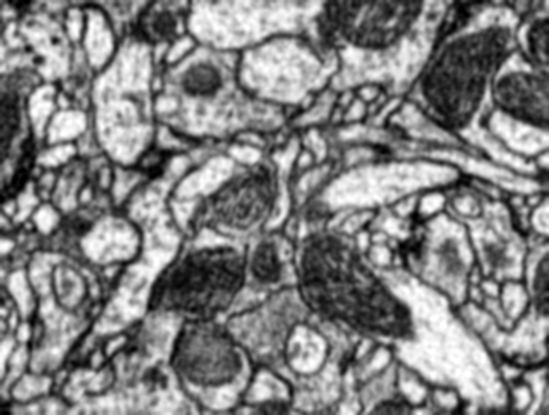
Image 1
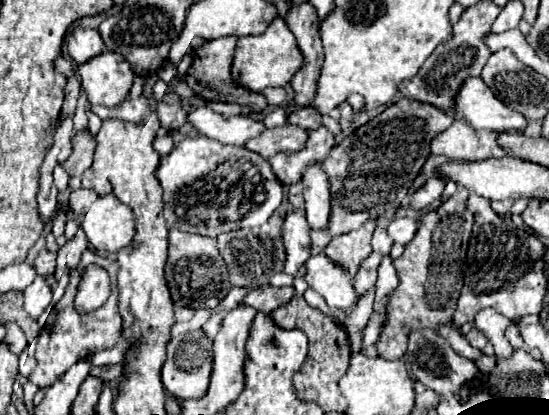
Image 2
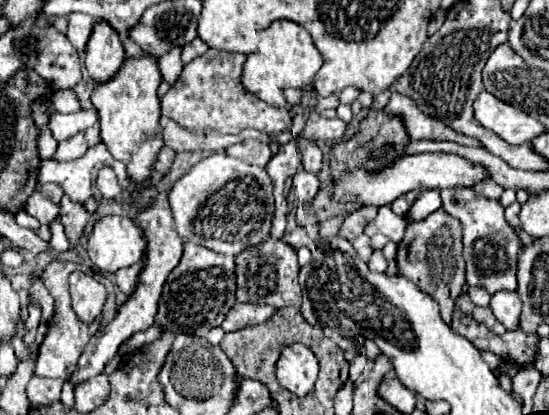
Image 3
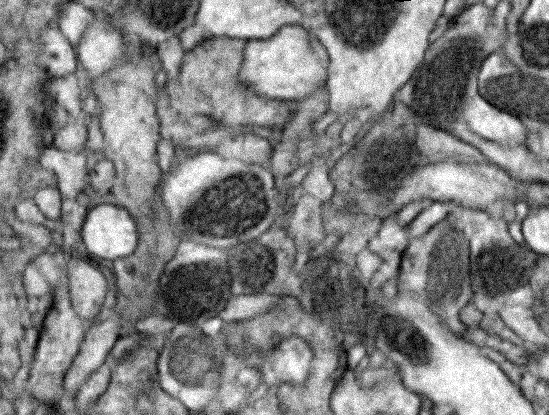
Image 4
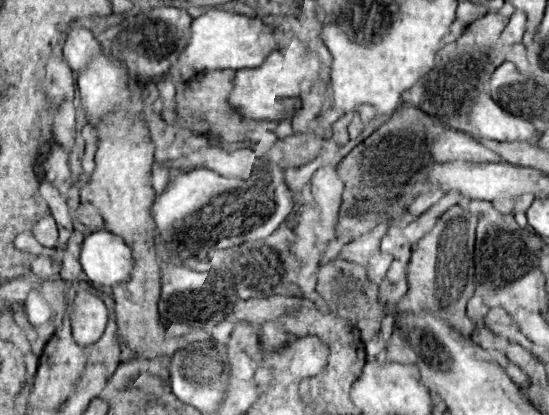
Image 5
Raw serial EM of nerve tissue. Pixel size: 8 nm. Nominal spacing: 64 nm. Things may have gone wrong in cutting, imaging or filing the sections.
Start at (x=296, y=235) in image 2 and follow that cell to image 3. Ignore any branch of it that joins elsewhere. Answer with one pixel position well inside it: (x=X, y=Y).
(x=306, y=185)

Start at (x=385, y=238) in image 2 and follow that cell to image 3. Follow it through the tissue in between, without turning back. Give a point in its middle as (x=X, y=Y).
(x=387, y=223)

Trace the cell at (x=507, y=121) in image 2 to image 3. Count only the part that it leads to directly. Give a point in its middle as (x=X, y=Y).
(x=513, y=126)

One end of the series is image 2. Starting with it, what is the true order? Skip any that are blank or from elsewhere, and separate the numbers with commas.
2, 5, 4, 3, 1

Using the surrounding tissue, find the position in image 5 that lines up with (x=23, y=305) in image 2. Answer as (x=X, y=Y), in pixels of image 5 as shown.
(x=29, y=318)

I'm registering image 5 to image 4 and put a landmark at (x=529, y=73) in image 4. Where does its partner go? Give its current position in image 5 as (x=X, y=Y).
(x=545, y=78)

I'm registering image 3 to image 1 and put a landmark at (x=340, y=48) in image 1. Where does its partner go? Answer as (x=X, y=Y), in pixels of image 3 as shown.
(x=324, y=45)

